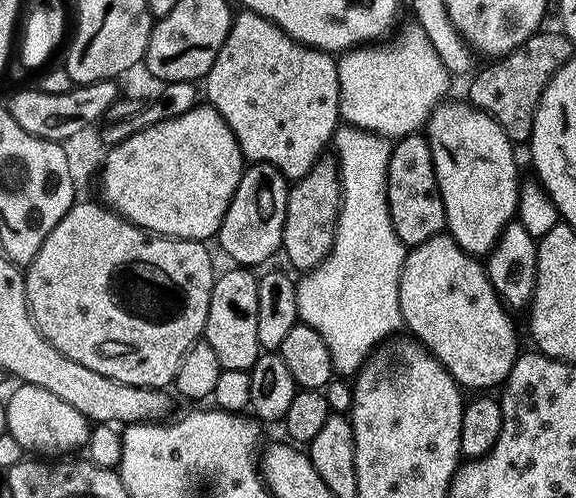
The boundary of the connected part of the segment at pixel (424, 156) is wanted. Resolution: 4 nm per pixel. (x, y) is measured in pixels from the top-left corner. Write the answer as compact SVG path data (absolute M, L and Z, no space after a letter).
M409 134L392 145L387 192L392 224L406 246L415 247L444 229L445 209L434 176L430 144L424 135Z

